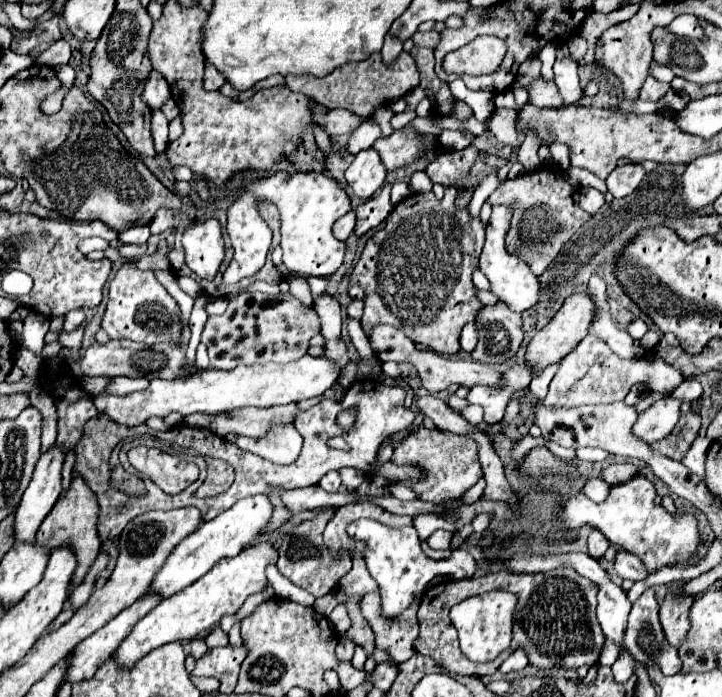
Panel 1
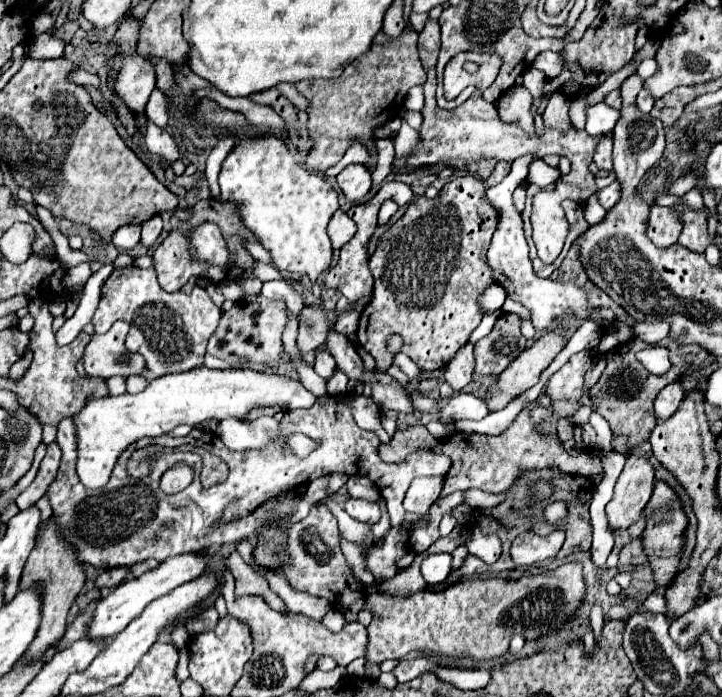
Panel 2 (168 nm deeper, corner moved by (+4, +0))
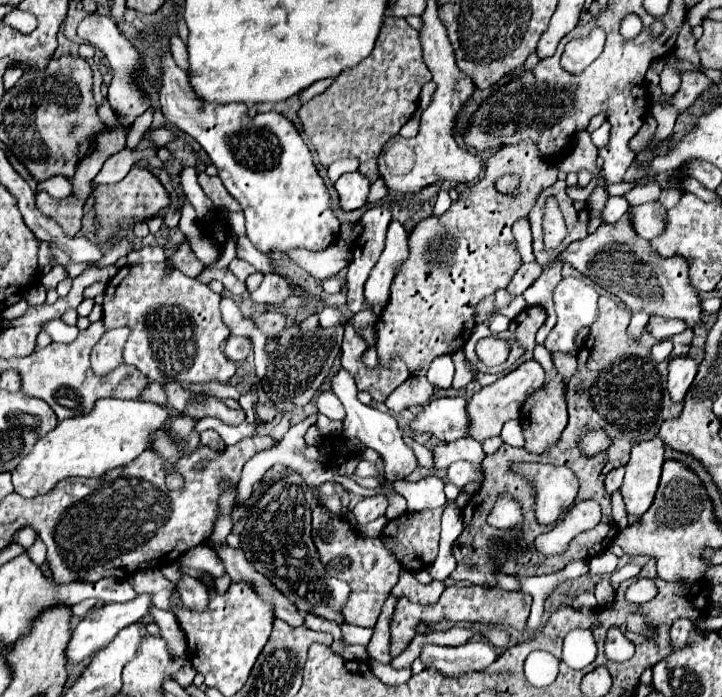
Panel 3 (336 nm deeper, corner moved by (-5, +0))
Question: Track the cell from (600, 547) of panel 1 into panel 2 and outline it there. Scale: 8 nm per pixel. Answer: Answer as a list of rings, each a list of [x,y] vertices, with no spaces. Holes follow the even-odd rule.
[[[567,563],[559,569],[523,577],[519,581],[505,581],[499,577],[489,579],[463,579],[449,585],[443,591],[419,591],[411,597],[393,597],[389,593],[369,593],[365,597],[365,607],[373,609],[373,621],[369,625],[369,647],[367,657],[373,663],[383,663],[387,659],[403,659],[409,651],[423,651],[429,655],[447,655],[453,659],[471,657],[475,661],[501,657],[515,633],[521,633],[525,639],[537,639],[545,633],[555,631],[567,623],[575,609],[581,605],[585,595],[585,583],[581,573],[581,563]]]

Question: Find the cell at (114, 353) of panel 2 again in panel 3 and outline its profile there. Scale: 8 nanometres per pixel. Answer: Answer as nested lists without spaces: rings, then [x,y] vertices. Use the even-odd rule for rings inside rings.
[[[120,327],[120,329],[104,333],[102,339],[94,345],[92,355],[90,355],[90,363],[92,363],[92,371],[96,375],[108,375],[118,365],[124,365],[122,351],[124,351],[124,343],[126,343],[128,335],[130,335],[130,329]]]

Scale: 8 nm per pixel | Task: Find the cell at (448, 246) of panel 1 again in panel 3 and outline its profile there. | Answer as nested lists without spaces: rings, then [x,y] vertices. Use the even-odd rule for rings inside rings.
[[[532,139],[504,145],[488,159],[484,179],[460,191],[458,201],[454,201],[444,215],[430,215],[414,225],[408,237],[410,255],[396,269],[390,301],[374,325],[380,365],[388,367],[398,357],[408,365],[412,375],[426,375],[436,357],[456,353],[464,347],[468,337],[462,337],[462,333],[470,331],[472,335],[478,303],[496,289],[506,287],[514,271],[522,265],[512,235],[512,223],[528,215],[538,193],[556,183],[556,175],[556,165],[548,165],[542,159]],[[512,173],[520,175],[516,193],[500,193],[494,181]],[[452,277],[460,277],[464,283],[446,285]]]

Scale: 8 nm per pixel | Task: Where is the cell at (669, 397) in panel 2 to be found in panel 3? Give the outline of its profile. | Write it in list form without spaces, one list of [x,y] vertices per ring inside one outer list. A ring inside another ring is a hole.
[[[676,357],[670,361],[668,371],[670,371],[670,375],[668,375],[670,397],[674,403],[680,403],[696,377],[698,363],[692,357]]]

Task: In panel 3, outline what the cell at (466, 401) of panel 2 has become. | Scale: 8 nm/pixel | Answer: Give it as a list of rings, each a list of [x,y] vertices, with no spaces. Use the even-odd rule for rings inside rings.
[[[466,397],[432,399],[412,421],[416,433],[432,433],[442,443],[470,437],[470,415]]]

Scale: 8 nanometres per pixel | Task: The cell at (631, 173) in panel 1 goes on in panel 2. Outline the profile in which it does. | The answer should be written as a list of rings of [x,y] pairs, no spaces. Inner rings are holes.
[[[615,181],[615,183],[611,183],[609,187],[601,189],[601,191],[597,193],[597,197],[599,197],[599,203],[603,205],[603,209],[609,211],[609,209],[619,201],[619,197],[621,197],[621,185],[619,185],[619,181]]]

